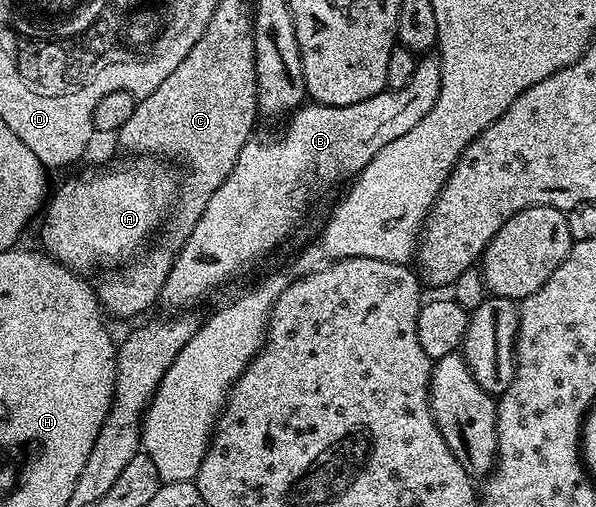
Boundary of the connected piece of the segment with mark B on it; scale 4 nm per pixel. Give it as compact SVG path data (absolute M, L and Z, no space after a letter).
M429 52L417 58L415 72L403 88L386 88L359 104L305 104L288 115L286 122L289 123L281 135L258 133L249 138L247 144L243 144L243 152L239 152L239 160L235 160L235 168L231 168L227 180L215 188L211 200L207 200L207 208L203 208L203 216L199 216L199 224L195 224L191 236L173 259L173 267L161 290L160 305L165 305L171 310L169 312L184 311L184 306L195 305L216 286L231 281L236 274L255 265L264 254L271 253L300 224L301 213L308 208L316 190L341 182L344 178L352 179L379 151L387 148L391 140L399 140L399 136L411 132L411 128L415 128L415 124L431 112L440 87L441 59L436 53Z

